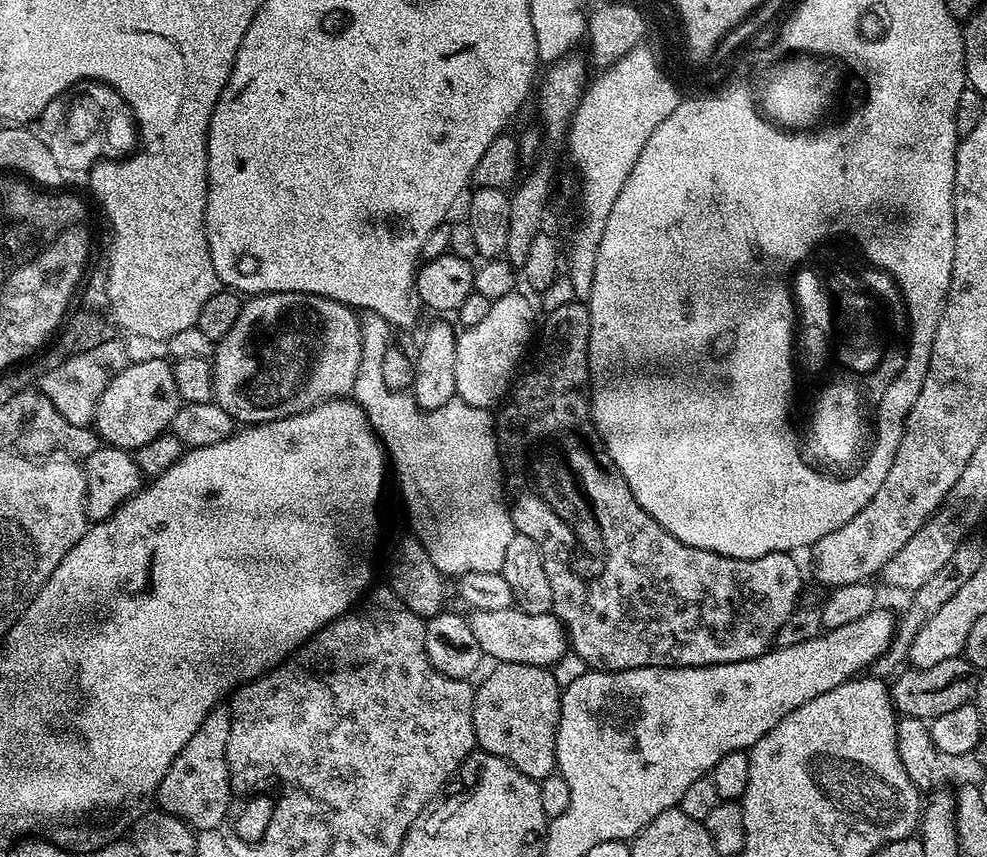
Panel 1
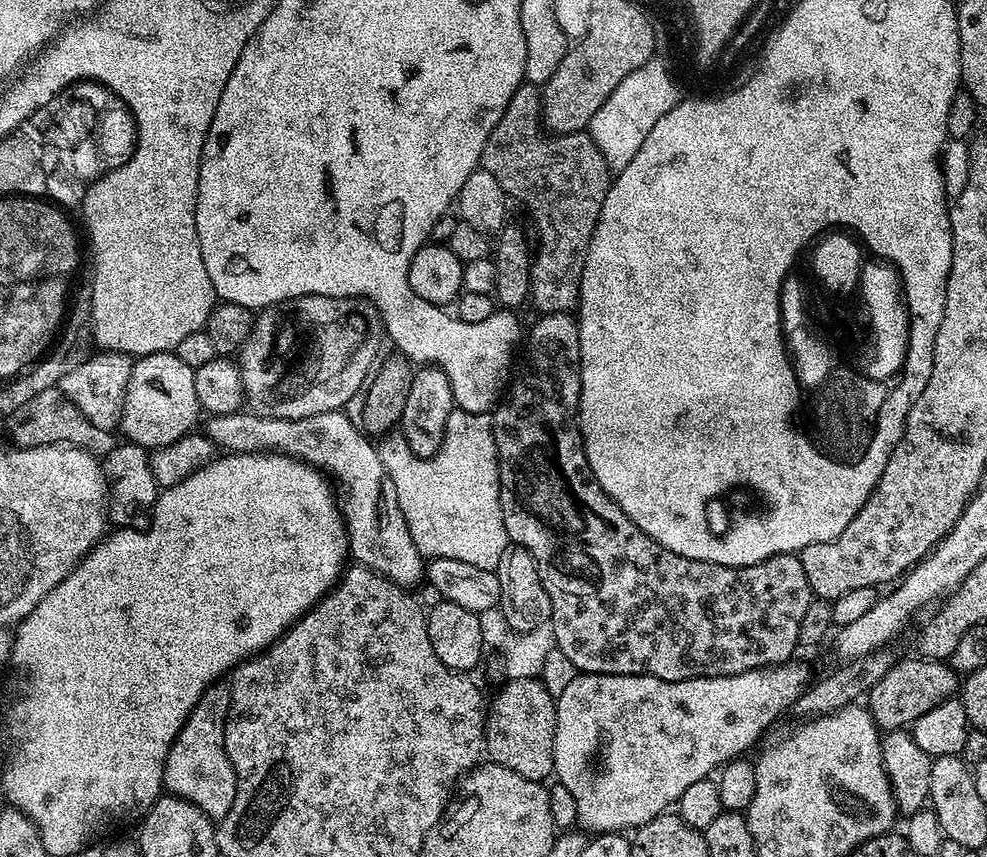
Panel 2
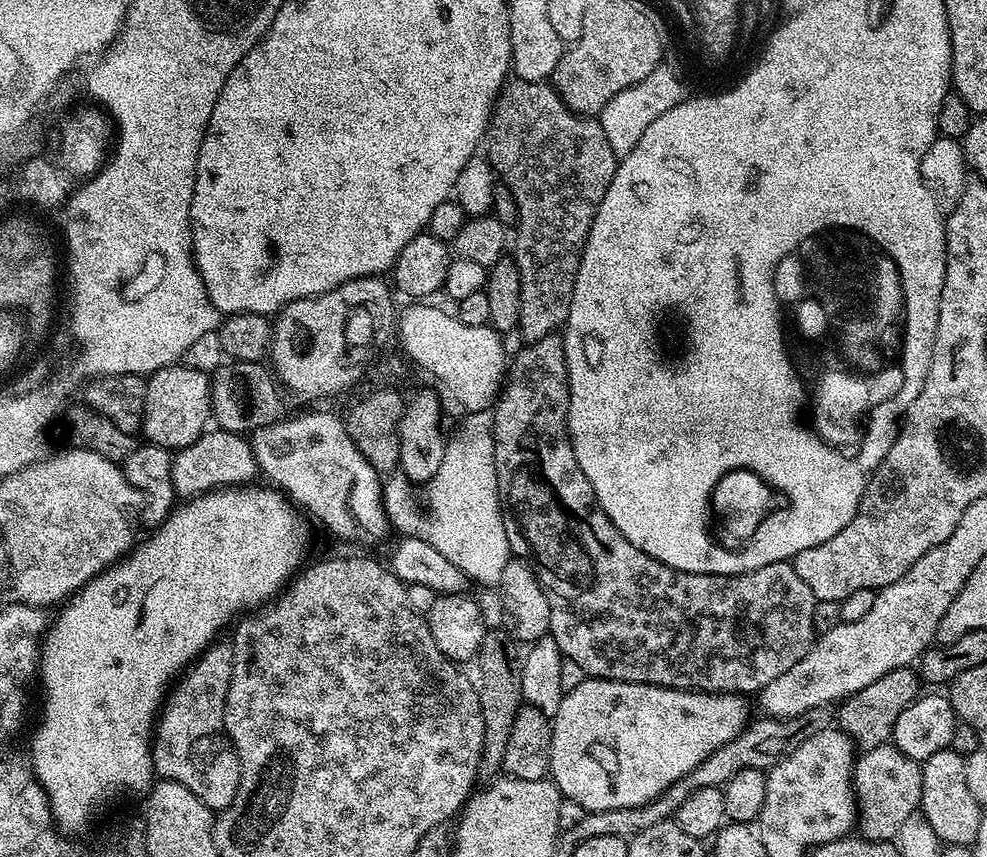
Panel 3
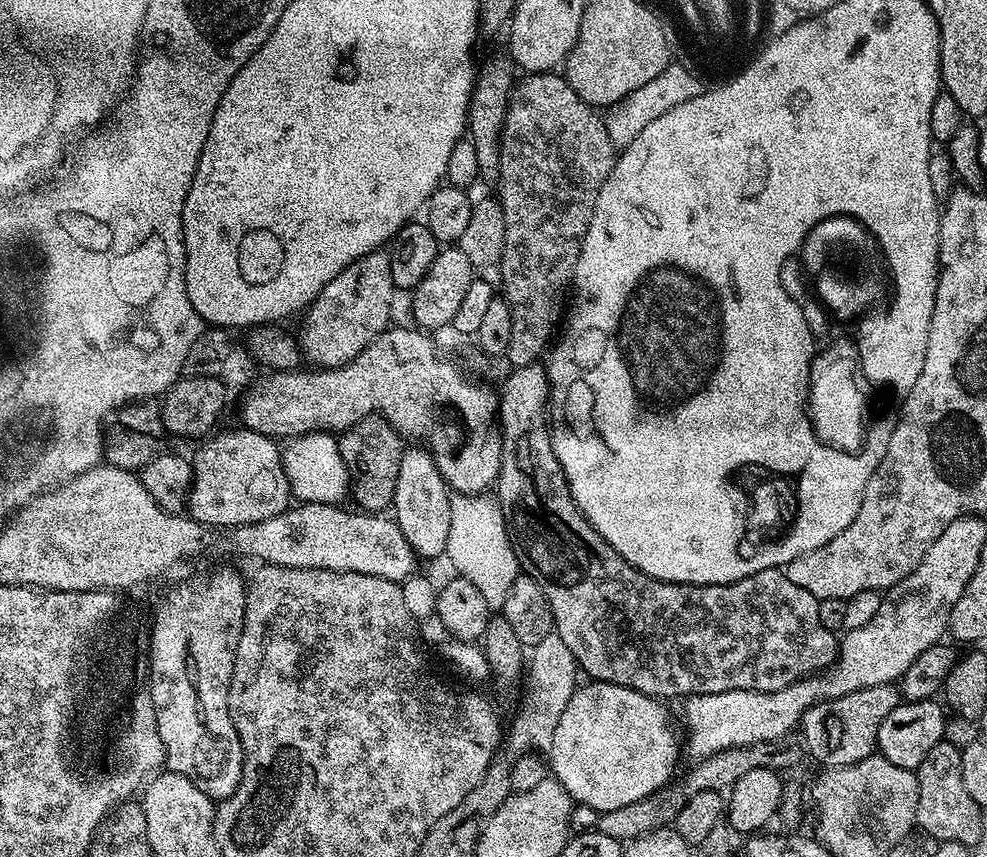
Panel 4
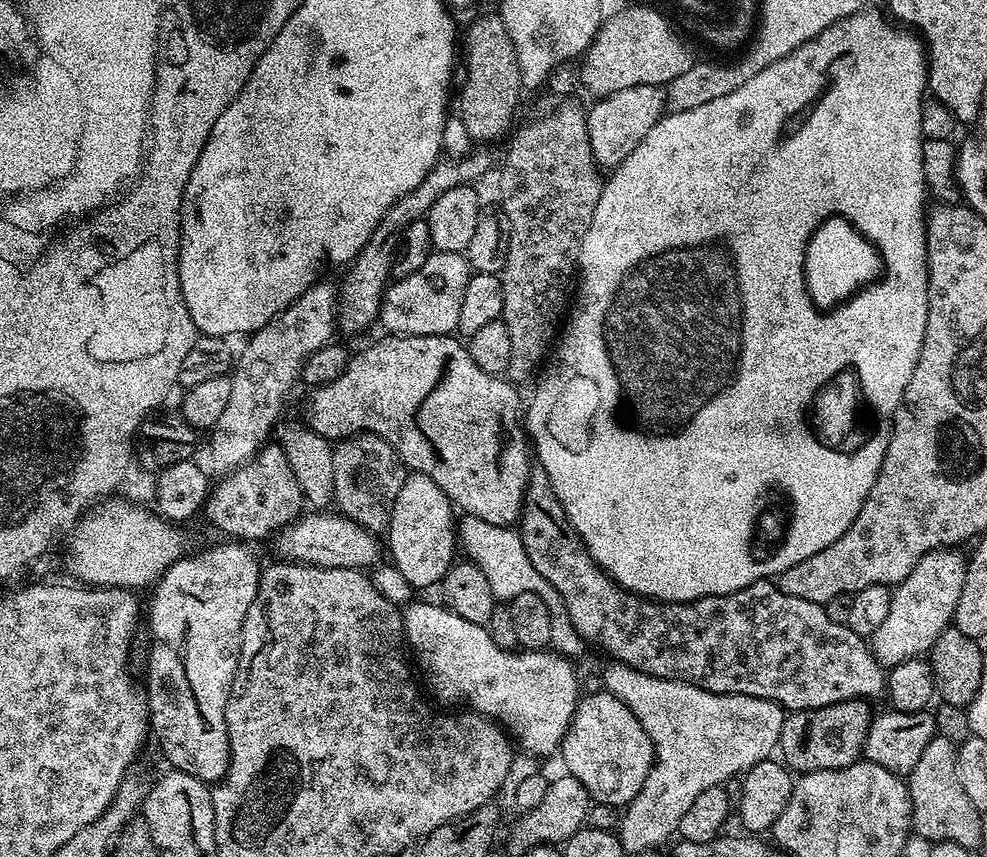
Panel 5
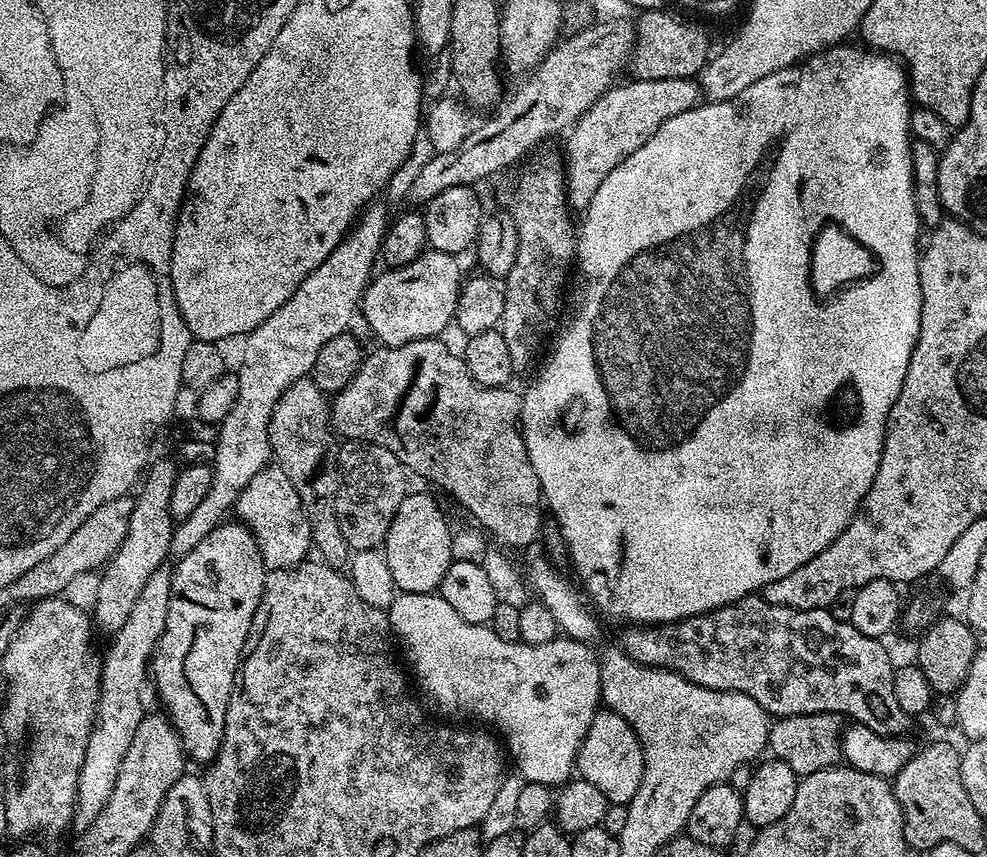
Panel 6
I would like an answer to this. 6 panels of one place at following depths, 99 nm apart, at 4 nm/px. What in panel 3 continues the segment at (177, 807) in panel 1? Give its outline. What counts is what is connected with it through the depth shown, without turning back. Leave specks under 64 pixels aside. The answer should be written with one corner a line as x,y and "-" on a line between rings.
217,642
184,669
162,705
154,729
152,746
152,766
155,775
160,780
178,782
186,786
186,790
190,790
194,798
198,798
216,814
232,805
240,785
240,759
236,757
228,733
224,731
224,703
230,690
233,651
231,643

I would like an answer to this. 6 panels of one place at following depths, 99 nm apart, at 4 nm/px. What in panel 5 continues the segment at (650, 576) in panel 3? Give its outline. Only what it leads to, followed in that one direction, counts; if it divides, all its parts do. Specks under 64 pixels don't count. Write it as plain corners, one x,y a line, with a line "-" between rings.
539,466
531,469
528,478
528,489
524,491
524,508
520,511
518,531
522,542
526,546
526,554
530,554
530,562
534,562
534,570
538,570
538,574
542,574
542,578
546,578
546,582
550,582
550,586
554,586
554,590
558,590
558,593
562,594
562,599
566,604
566,609
569,611
574,630
577,631
583,641
589,645
597,644
606,655
612,656
608,658
611,658
615,663
630,666
642,674
657,676
659,680
680,680
684,684
693,684
707,692
730,696
753,696
763,700
772,700
789,713
830,706
832,703
846,702
847,700
872,702
875,701
875,696
883,697
885,695
887,687
886,668
876,659
869,641
865,637
854,634
854,630
850,630
846,624
839,624
831,620
826,615
824,605
806,602
806,598
794,598
794,594
782,594
782,590
771,579
755,580
754,583
746,586
740,592
698,598
697,600
692,600
689,604
666,604
658,600
650,600
643,596
638,596
635,592
627,592
589,554
583,538
576,533
574,526
568,520
568,515
564,513
562,502
556,496
552,484
548,481
548,475

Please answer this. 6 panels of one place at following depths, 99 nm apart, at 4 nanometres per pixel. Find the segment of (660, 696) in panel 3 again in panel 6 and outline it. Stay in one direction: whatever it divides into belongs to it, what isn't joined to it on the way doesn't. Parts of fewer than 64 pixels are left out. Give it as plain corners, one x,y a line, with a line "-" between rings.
600,710
592,719
592,725
588,727
584,741
580,744
575,767
586,782
590,782
594,786
598,786
598,790
602,790
602,794
607,798
609,804
627,804
634,798
644,773
644,749
640,746
640,740
637,738
635,730
618,713
611,710

